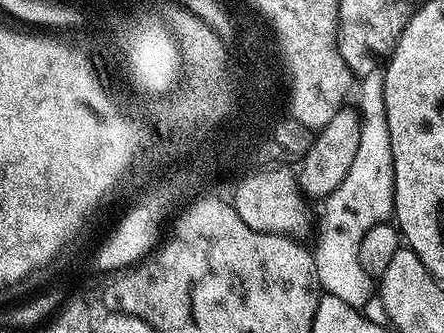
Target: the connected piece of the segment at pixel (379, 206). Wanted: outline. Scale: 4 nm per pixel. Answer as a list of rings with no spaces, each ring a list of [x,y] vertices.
[[[384,67],[371,69],[360,79],[358,88],[357,108],[362,126],[360,144],[349,172],[324,201],[325,217],[319,224],[317,246],[314,246],[313,253],[320,289],[328,296],[342,299],[352,308],[363,310],[372,296],[374,299],[377,286],[375,278],[359,264],[359,242],[371,227],[386,223],[392,217],[394,164],[387,127]]]

